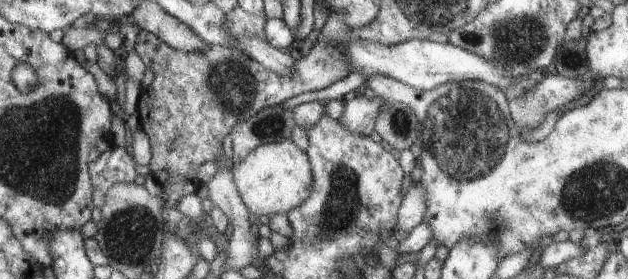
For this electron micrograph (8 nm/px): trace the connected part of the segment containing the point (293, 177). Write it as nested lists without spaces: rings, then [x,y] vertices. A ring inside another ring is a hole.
[[[278,141],[257,146],[238,163],[232,163],[231,175],[244,206],[257,216],[286,214],[300,206],[311,193],[311,162],[302,149],[290,141]]]

